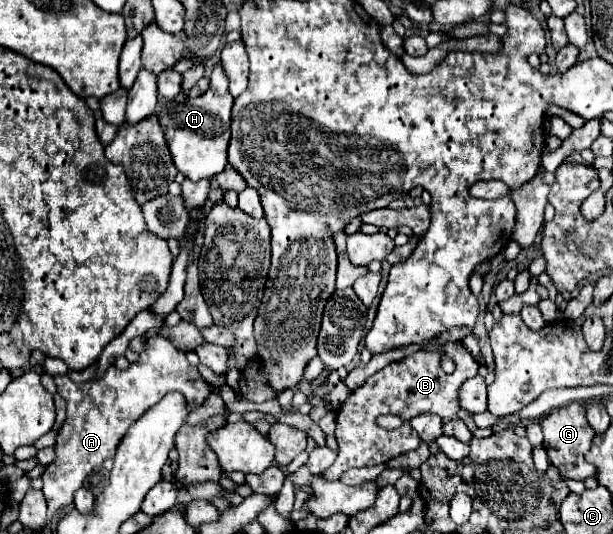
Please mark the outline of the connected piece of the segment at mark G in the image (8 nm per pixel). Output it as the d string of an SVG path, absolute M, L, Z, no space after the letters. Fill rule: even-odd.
M569 403L553 413L549 413L547 417L541 419L541 427L543 427L543 433L545 433L545 441L543 441L543 447L549 455L549 461L553 467L559 469L561 477L563 479L577 479L577 481L583 481L587 477L593 477L595 475L595 465L587 463L585 461L585 453L589 451L591 447L591 441L595 437L595 431L589 427L587 419L585 419L585 407L583 403Z

